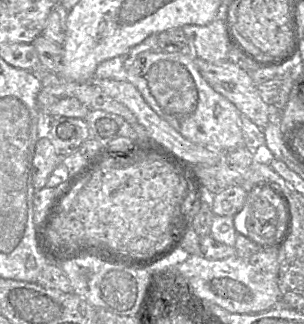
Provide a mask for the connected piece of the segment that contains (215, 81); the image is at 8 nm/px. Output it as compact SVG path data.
M196 59L196 66L205 81L234 104L242 115L259 128L266 127L270 120L270 106L262 99L248 72L229 60L210 63Z

